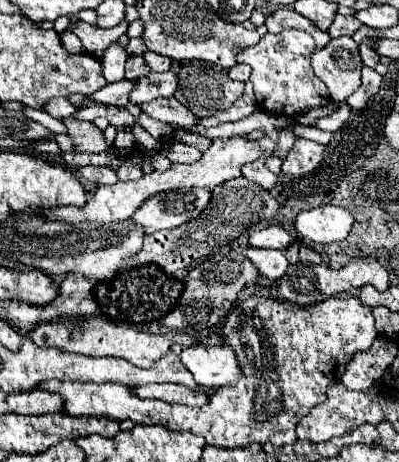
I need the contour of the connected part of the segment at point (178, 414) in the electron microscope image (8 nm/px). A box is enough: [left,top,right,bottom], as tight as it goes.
[40,296,378,446]

